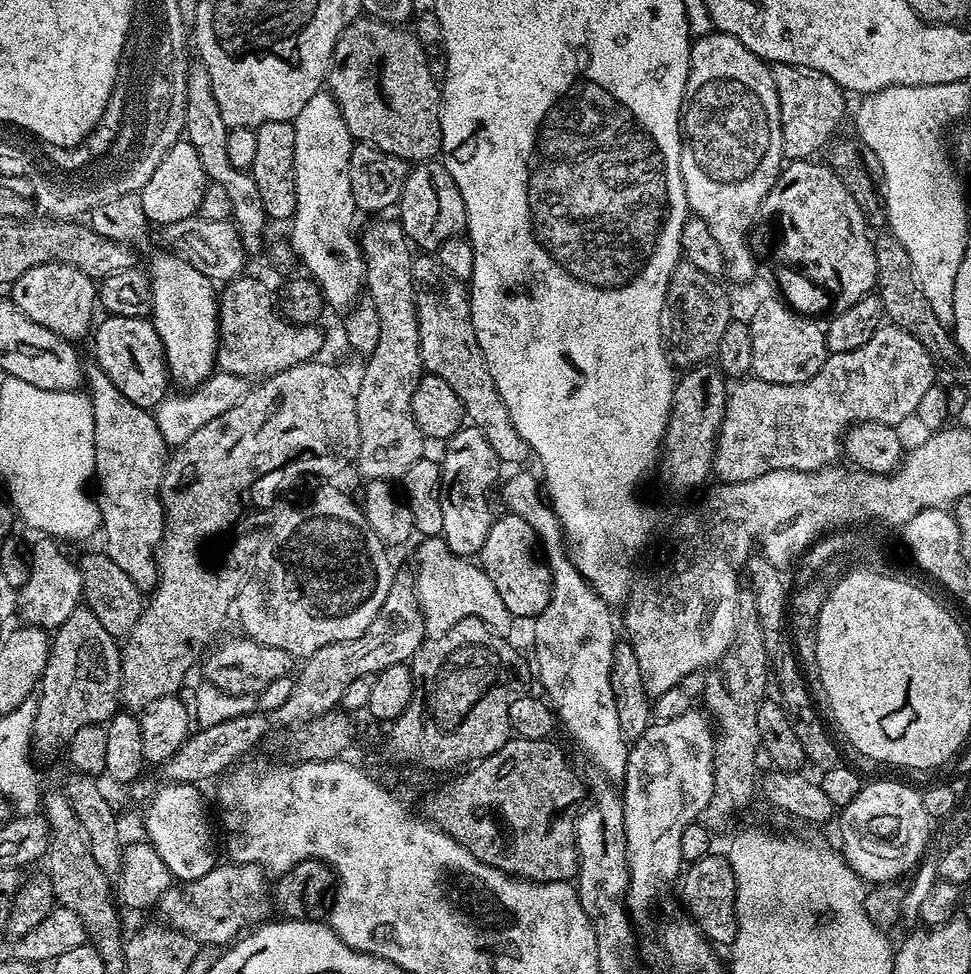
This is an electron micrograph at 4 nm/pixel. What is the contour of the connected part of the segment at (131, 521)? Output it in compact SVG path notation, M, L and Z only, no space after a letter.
M92 362L86 368L86 388L92 402L94 418L94 450L96 451L96 470L94 484L100 487L94 499L100 508L103 551L124 570L141 590L152 590L156 587L158 569L156 557L160 547L160 539L164 537L164 506L162 503L162 481L166 471L166 461L170 456L170 445L162 438L162 430L158 430L155 415L142 406L134 406L110 378L100 369L100 365Z

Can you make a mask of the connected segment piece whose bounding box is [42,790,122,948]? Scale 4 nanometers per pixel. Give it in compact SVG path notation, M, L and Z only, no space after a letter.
M45 791L42 796L42 814L47 818L48 828L52 832L42 864L43 867L48 867L48 880L56 895L55 903L61 908L74 910L74 914L80 916L93 948L100 944L100 932L114 932L114 936L122 936L120 916L116 913L117 905L108 901L110 878L102 870L98 870L98 862L94 862L94 854L90 854L84 821L74 814L67 791Z

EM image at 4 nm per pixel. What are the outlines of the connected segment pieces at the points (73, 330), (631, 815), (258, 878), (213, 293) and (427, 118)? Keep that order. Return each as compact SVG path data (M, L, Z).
M43 264L34 266L22 274L10 286L10 299L13 304L30 318L30 322L38 322L38 326L46 326L63 340L80 342L84 335L94 328L92 315L98 312L97 285L82 270L69 264Z
M693 710L682 714L682 718L673 720L662 720L649 723L648 728L635 740L628 750L628 765L626 774L622 781L622 799L624 801L624 833L626 834L626 850L628 851L628 894L626 903L628 906L628 915L633 921L640 922L644 920L656 908L656 903L660 900L668 884L675 885L682 872L682 830L686 826L697 823L701 819L700 811L707 809L712 803L712 791L714 790L714 758L716 757L716 738L714 724L703 711Z
M217 863L216 867L202 874L202 878L185 880L168 888L166 894L162 894L158 905L161 916L159 919L166 922L167 927L179 928L184 935L191 936L200 946L231 945L249 926L256 926L267 921L271 917L268 915L273 915L274 912L274 896L270 891L270 880L268 884L267 878L264 877L265 869L259 864L227 863Z
M163 250L146 264L146 271L152 277L152 310L150 319L156 328L158 338L164 347L164 362L168 365L168 375L173 385L181 384L181 389L191 390L207 380L217 367L216 345L220 342L220 309L218 292L214 282L202 274L183 255Z
M367 14L346 26L334 46L326 88L340 107L353 141L370 143L383 152L409 162L428 162L435 157L432 155L440 152L440 143L444 137L440 125L442 88L438 77L430 70L423 46L407 27L374 20Z

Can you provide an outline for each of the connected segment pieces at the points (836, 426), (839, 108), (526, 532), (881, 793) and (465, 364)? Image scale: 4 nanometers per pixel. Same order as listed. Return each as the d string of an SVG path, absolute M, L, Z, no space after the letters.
M885 323L874 334L874 338L870 338L870 342L866 342L866 346L862 346L858 350L850 350L849 352L834 352L824 361L822 370L818 370L818 374L814 374L814 378L810 378L801 384L771 384L765 380L757 380L755 378L744 378L739 381L740 384L731 389L728 394L728 405L724 411L722 418L722 426L720 432L716 436L716 459L714 461L714 472L725 484L737 484L743 480L753 480L767 472L776 470L798 470L799 472L817 472L820 468L827 468L835 465L839 456L842 456L842 437L851 429L854 424L862 422L882 422L893 426L900 426L907 416L910 418L916 416L919 402L929 390L931 386L937 383L936 368L937 361L932 359L931 354L926 350L926 346L922 346L922 342L918 342L918 338L913 338L911 334L906 334L906 330L897 328L895 324Z
M772 64L771 70L780 103L784 155L791 161L809 159L837 135L836 127L844 116L845 89L834 82L834 78L814 72L811 68L797 68L794 64Z
M504 514L501 520L500 517L493 519L490 534L486 534L486 542L478 553L478 563L490 578L490 582L494 582L494 590L498 590L502 602L506 602L506 610L510 610L514 618L520 616L535 618L542 610L546 610L552 597L552 571L548 568L548 561L544 559L538 547L538 537L530 522L522 522L522 518L511 514Z
M896 780L865 783L858 798L839 813L843 859L869 885L891 884L913 871L925 859L930 821L917 789Z
M420 254L413 259L412 281L424 372L450 382L450 390L458 394L465 417L490 442L501 465L523 465L520 463L530 456L530 449L526 438L518 434L510 418L510 410L506 410L506 402L502 402L502 394L498 394L498 386L494 386L494 378L478 346L472 325L472 302L465 281L454 278L454 274L450 274L450 270L446 270L446 266L442 266L442 262L432 254Z

